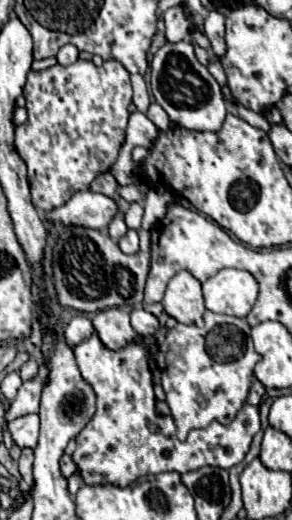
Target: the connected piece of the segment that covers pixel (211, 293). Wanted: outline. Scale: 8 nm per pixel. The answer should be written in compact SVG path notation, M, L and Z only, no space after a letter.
M224 268L206 280L202 284L202 290L206 308L210 312L246 318L252 310L252 304L256 304L260 284L256 284L256 278L250 272Z

